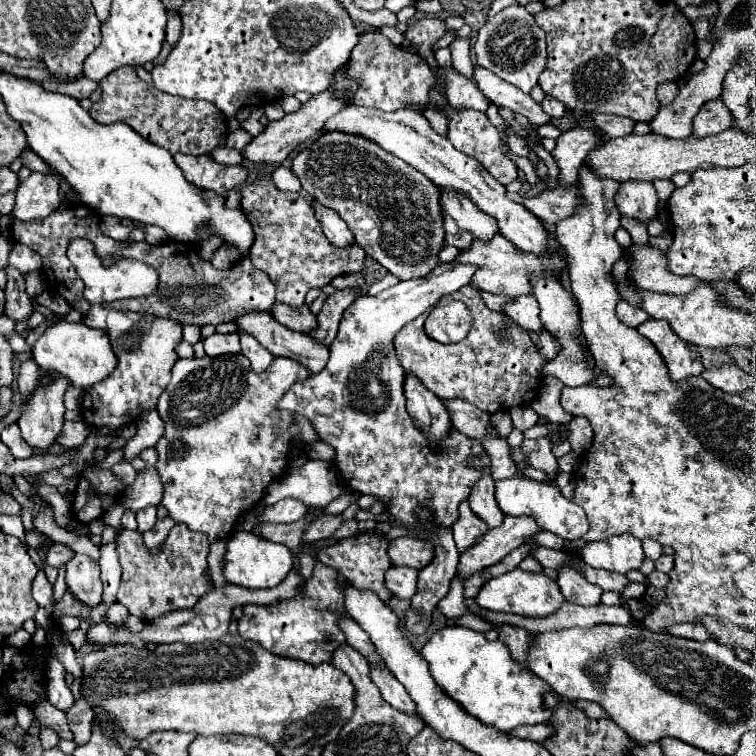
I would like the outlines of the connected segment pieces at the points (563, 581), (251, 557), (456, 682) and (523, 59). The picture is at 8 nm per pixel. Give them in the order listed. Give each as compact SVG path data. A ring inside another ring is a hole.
M564 566L558 570L558 586L562 590L562 596L568 602L580 604L580 606L596 606L600 604L602 590L596 584L590 584L580 570Z
M234 532L228 538L228 552L224 558L226 582L244 588L272 588L278 586L294 568L294 554L284 544L264 540L252 532Z
M446 626L432 634L420 656L428 662L438 688L482 724L508 732L522 724L546 722L552 716L552 710L542 706L544 692L552 692L552 688L520 664L512 664L508 648L500 640L490 642L484 634L464 626Z
M510 6L492 16L478 32L476 44L476 62L482 68L488 68L498 78L518 86L522 92L530 94L530 90L538 84L538 76L546 68L546 40L544 30L534 22L534 16L528 14L524 6Z

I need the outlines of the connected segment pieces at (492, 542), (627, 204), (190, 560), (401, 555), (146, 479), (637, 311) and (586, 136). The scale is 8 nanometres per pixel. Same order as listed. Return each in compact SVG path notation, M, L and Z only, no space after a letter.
M506 516L500 530L488 530L476 546L460 554L458 574L466 580L474 572L480 572L500 562L512 548L518 548L526 538L538 534L542 528L532 516Z
M624 182L620 184L614 200L622 218L646 224L658 214L658 196L650 182Z
M176 524L170 530L160 554L148 552L148 548L140 542L138 530L124 530L116 542L122 564L122 584L118 590L118 602L124 604L128 612L138 618L154 620L174 610L188 610L208 590L214 588L206 564L210 546L206 534L192 532L184 524Z
M396 538L388 546L388 554L394 566L410 566L422 570L430 564L434 556L432 542L416 540L416 538Z
M146 448L140 452L140 458L146 462L146 470L138 474L136 482L122 492L122 506L130 510L140 510L144 506L158 506L160 504L160 478L156 478L156 450Z
M620 302L620 306L616 308L616 312L618 312L618 318L626 324L626 326L630 326L630 328L636 328L636 326L640 326L640 324L644 324L646 320L650 320L650 316L642 310L642 308L634 308L634 306L630 306L628 302Z
M570 128L568 132L562 132L562 136L556 140L556 148L552 152L560 174L558 174L558 184L570 186L578 182L578 168L586 154L596 148L598 136L590 128Z

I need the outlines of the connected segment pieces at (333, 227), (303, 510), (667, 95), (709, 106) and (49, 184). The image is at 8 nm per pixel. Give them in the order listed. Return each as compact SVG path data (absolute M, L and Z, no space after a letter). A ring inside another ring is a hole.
M316 200L312 202L312 208L314 208L314 214L316 214L316 220L322 226L322 232L326 234L326 238L332 244L336 244L336 246L348 246L348 244L354 242L352 232L348 230L346 222L332 208L326 208L326 206L322 206Z
M284 498L272 506L264 508L264 514L258 514L260 524L262 522L278 522L278 524L290 524L308 514L308 506L294 498Z
M662 82L662 84L656 88L656 94L658 94L660 104L672 102L672 98L676 98L676 94L678 94L678 84L676 84L676 82Z
M710 100L694 116L692 136L704 138L704 136L710 136L710 134L724 132L728 128L732 128L732 114L730 114L730 110L724 106L722 100Z
M32 172L16 190L16 206L12 216L20 222L40 220L50 216L60 206L58 186L60 176L44 176Z

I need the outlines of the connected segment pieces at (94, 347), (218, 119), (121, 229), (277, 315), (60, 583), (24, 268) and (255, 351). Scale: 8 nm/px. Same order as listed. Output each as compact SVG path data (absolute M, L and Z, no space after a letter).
M62 320L58 324L50 326L36 340L32 356L44 372L46 370L48 372L58 372L58 374L66 376L78 388L88 388L88 386L104 380L116 368L116 358L112 354L112 346L108 342L108 336L102 334L102 330L88 328L82 322L74 324L74 322Z
M122 66L108 74L108 78L100 80L100 88L102 88L100 100L94 102L88 110L98 124L124 122L132 130L136 130L142 138L166 148L170 154L182 152L202 156L210 154L216 146L224 144L224 138L228 134L226 118L220 110L216 110L216 106L212 106L212 102L186 100L176 98L172 94L164 94L156 90L152 84L140 80L132 66Z
M112 216L102 218L100 230L102 230L106 236L112 236L114 240L124 240L124 238L128 238L128 234L130 234L130 226L122 226L120 220L118 220L118 218L112 218Z
M274 302L268 312L274 316L274 320L278 320L280 324L296 332L306 332L306 330L312 330L312 326L316 326L316 316L310 314L308 306L292 308L288 304Z
M63 565L60 568L58 568L58 576L56 582L53 585L53 596L57 602L63 597L64 593L67 590L65 575L66 566Z
M14 242L12 250L10 250L8 264L16 266L22 274L28 274L28 272L34 272L34 270L42 268L42 258L40 258L40 254L36 254L28 246L22 246L22 244Z
M240 334L240 338L242 338L242 354L250 360L250 368L254 372L264 372L272 364L274 356L268 350L264 350L264 346L256 342L256 338L248 334Z

